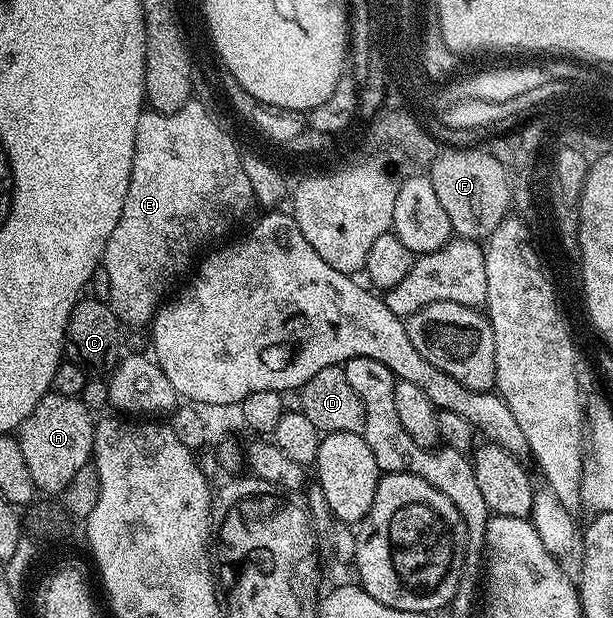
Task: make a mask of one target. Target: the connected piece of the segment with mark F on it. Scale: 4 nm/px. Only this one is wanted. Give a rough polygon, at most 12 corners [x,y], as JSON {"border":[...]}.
{"border":[[448,154],[432,182],[457,238],[480,243],[507,205],[500,166]]}

